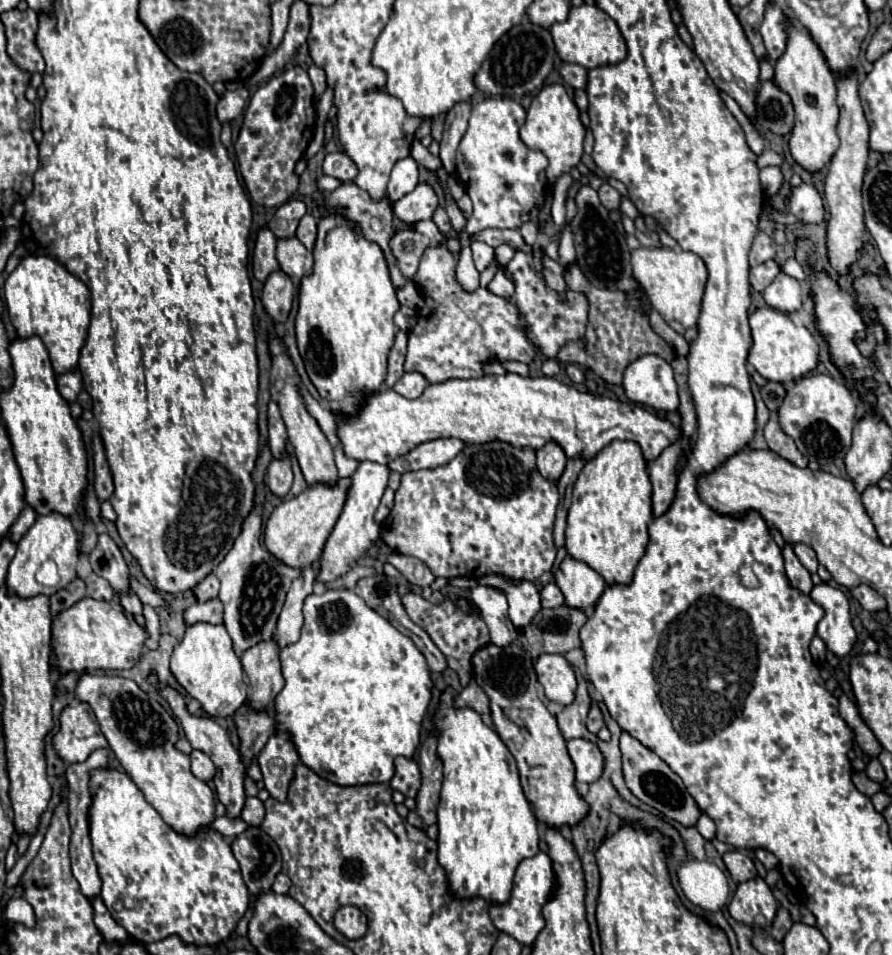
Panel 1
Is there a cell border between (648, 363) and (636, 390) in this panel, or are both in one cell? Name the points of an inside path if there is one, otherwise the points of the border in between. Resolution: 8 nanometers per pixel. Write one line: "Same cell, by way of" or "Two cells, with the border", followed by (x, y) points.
Same cell, by way of (640, 389)

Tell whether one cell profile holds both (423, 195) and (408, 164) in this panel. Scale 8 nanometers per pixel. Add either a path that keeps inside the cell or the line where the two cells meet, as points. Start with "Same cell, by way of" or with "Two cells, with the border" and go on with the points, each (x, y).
Two cells, with the border (393, 204), (395, 204), (399, 199), (401, 199), (401, 197), (407, 195), (407, 193), (414, 191), (414, 188), (417, 187), (417, 185), (419, 184)

